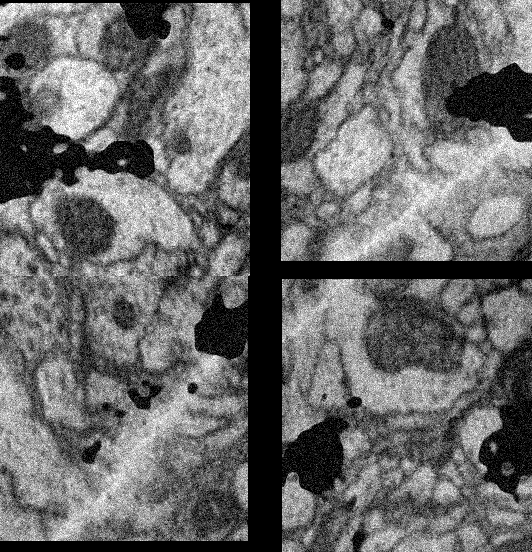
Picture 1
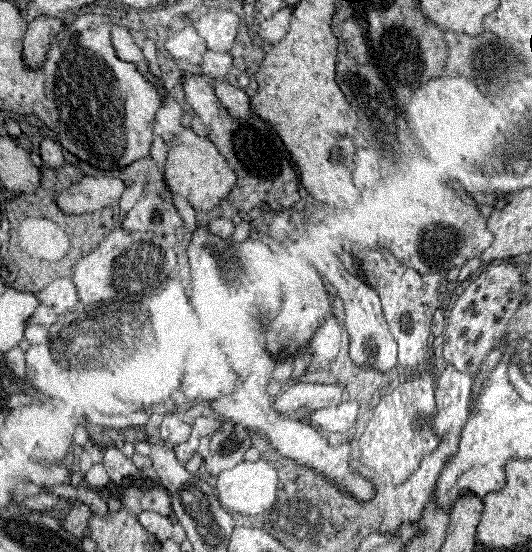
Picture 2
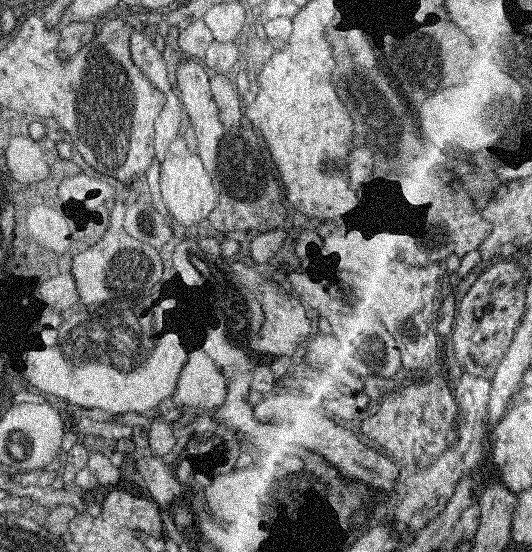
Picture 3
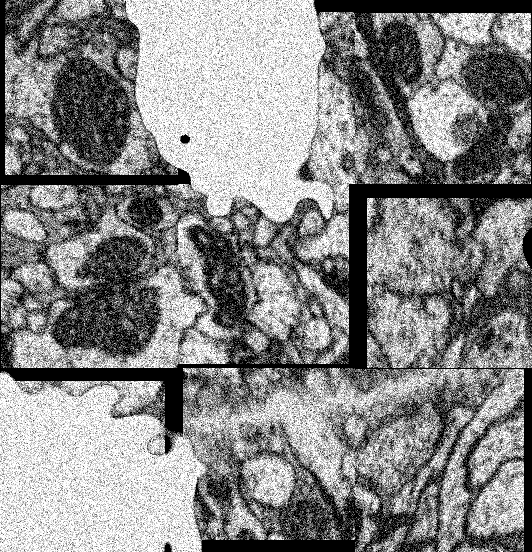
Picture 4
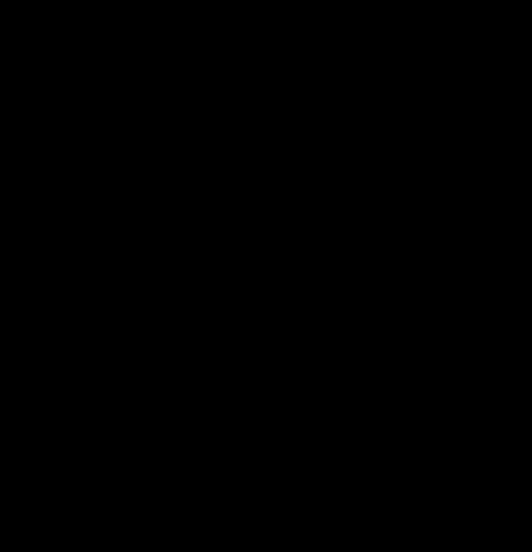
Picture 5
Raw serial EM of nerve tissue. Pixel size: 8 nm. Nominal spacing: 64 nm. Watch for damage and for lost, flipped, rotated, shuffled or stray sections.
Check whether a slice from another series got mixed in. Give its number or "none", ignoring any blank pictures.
none

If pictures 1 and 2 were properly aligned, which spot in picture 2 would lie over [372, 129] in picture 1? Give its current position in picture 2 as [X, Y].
[182, 151]

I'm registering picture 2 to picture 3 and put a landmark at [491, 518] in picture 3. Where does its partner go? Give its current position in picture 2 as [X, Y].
[461, 519]

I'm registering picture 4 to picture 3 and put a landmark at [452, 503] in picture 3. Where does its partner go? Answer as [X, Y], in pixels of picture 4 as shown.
[415, 517]

